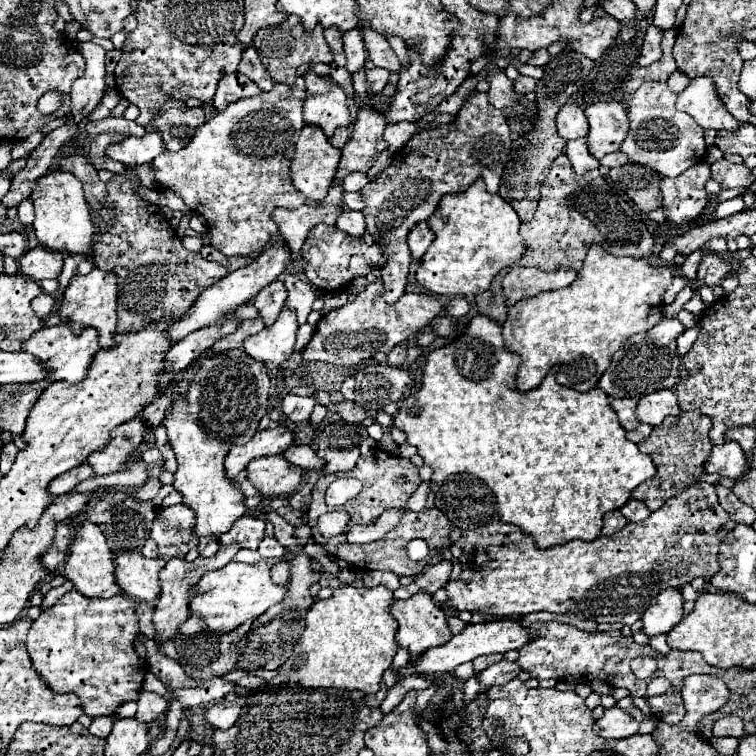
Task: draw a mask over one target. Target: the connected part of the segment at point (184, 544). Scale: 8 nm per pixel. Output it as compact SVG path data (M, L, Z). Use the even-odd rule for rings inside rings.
M184 505L160 507L150 529L150 537L158 543L160 557L166 559L166 551L172 555L186 555L190 549L198 547L198 535L194 535L194 511Z

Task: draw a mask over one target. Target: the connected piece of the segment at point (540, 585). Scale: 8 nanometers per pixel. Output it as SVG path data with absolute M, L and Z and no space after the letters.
M692 483L680 495L668 499L658 511L638 523L628 523L616 535L596 537L594 541L568 541L550 549L540 549L534 537L524 533L512 523L492 521L490 525L466 529L460 539L452 543L450 551L460 561L460 579L448 581L448 605L466 609L470 613L482 613L496 619L520 617L534 611L550 613L584 613L586 619L596 623L636 623L648 609L652 599L666 589L682 589L692 579L712 579L720 571L718 549L726 535L736 527L730 515L718 503L714 485Z

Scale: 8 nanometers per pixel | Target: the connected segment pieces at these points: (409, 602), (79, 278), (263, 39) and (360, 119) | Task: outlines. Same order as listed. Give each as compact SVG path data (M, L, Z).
M418 591L416 595L412 595L406 601L394 601L390 605L390 613L398 621L396 641L400 647L406 647L410 651L410 659L416 659L416 655L424 653L426 649L430 649L434 645L444 645L452 637L442 607L436 607L436 603L432 601L432 595L426 591Z
M94 267L88 275L76 273L70 279L70 285L66 287L62 301L60 301L60 317L70 319L70 327L80 333L82 327L94 327L100 335L100 347L112 347L114 345L114 335L116 335L116 297L118 297L118 287L116 287L116 273L112 271L102 271Z
M288 15L288 19L276 27L264 27L256 33L252 45L256 47L264 67L268 69L270 77L276 81L276 83L286 83L286 85L294 85L296 81L296 71L298 67L302 65L314 65L314 63L330 63L332 61L332 53L330 53L330 47L322 35L322 27L320 23L312 29L312 31L306 31L302 27L302 21L298 15Z
M360 107L352 137L342 149L334 183L342 183L342 179L354 171L366 173L372 167L376 155L386 149L386 141L382 139L384 129L384 113L376 111L374 107Z

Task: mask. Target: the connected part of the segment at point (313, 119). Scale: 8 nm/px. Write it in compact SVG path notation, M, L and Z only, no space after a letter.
M306 71L306 101L304 101L304 123L314 123L324 129L328 137L334 135L338 127L348 127L352 117L348 111L346 95L336 85L314 73Z

